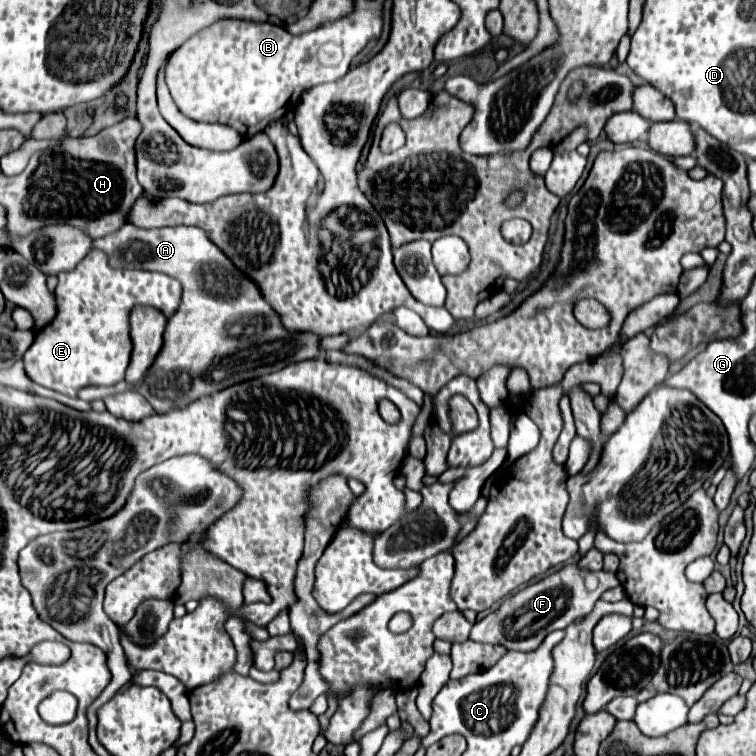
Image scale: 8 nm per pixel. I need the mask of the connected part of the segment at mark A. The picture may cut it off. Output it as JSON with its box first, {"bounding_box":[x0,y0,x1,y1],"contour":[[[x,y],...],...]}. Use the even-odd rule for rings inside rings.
{"bounding_box":[79,224,423,414],"contour":[[[125,224],[121,232],[113,232],[113,236],[103,236],[101,240],[95,240],[93,248],[109,252],[109,256],[113,256],[113,264],[117,264],[119,268],[155,270],[181,280],[183,300],[181,308],[177,310],[177,314],[173,314],[173,320],[169,320],[169,324],[167,318],[155,308],[135,306],[129,318],[132,352],[125,380],[129,384],[137,384],[139,380],[141,382],[137,386],[115,384],[111,388],[87,386],[79,390],[81,400],[93,402],[95,398],[105,398],[109,394],[133,388],[139,394],[143,394],[153,404],[153,408],[157,408],[157,414],[163,414],[173,408],[181,408],[197,400],[199,396],[219,392],[243,380],[277,372],[293,362],[309,358],[325,358],[337,364],[357,364],[361,368],[367,368],[375,376],[381,376],[383,380],[389,380],[389,384],[395,384],[395,388],[405,392],[417,404],[423,404],[423,392],[419,390],[419,386],[415,388],[415,384],[411,384],[409,380],[397,378],[389,370],[375,366],[365,356],[345,354],[341,350],[325,352],[319,348],[321,336],[313,332],[291,334],[281,324],[281,316],[263,298],[259,284],[247,274],[243,276],[243,272],[239,272],[239,268],[233,266],[233,262],[225,256],[225,252],[219,250],[211,242],[211,238],[199,228],[177,226],[177,228],[143,230],[135,228],[133,224]],[[163,332],[165,332],[165,348],[163,348]]]}

